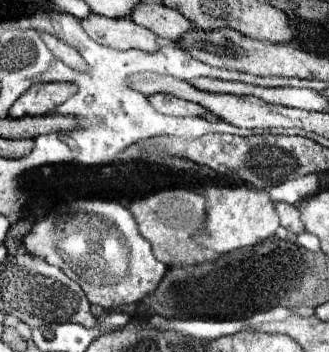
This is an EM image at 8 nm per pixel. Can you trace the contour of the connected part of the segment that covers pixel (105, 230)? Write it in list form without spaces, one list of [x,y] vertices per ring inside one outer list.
[[[78,199],[70,205],[70,215],[64,217],[64,205],[60,205],[58,211],[32,227],[24,237],[26,251],[66,271],[80,283],[90,303],[108,311],[138,303],[154,293],[168,267],[152,255],[150,243],[138,233],[134,215],[118,201]]]

